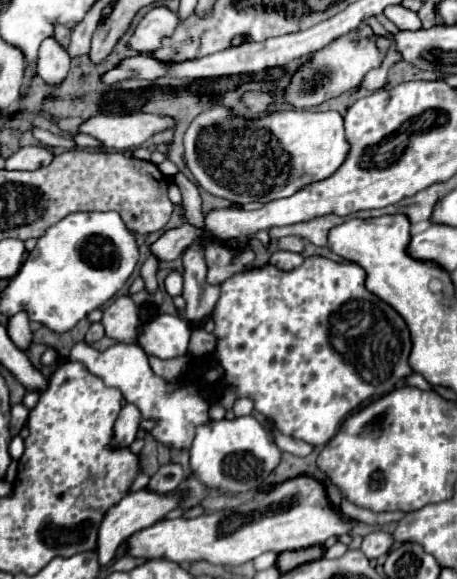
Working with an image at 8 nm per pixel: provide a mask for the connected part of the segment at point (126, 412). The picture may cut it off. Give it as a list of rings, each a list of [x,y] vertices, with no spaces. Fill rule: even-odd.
[[[125,404],[117,422],[115,422],[115,440],[113,446],[131,446],[139,432],[141,414],[135,404]]]

